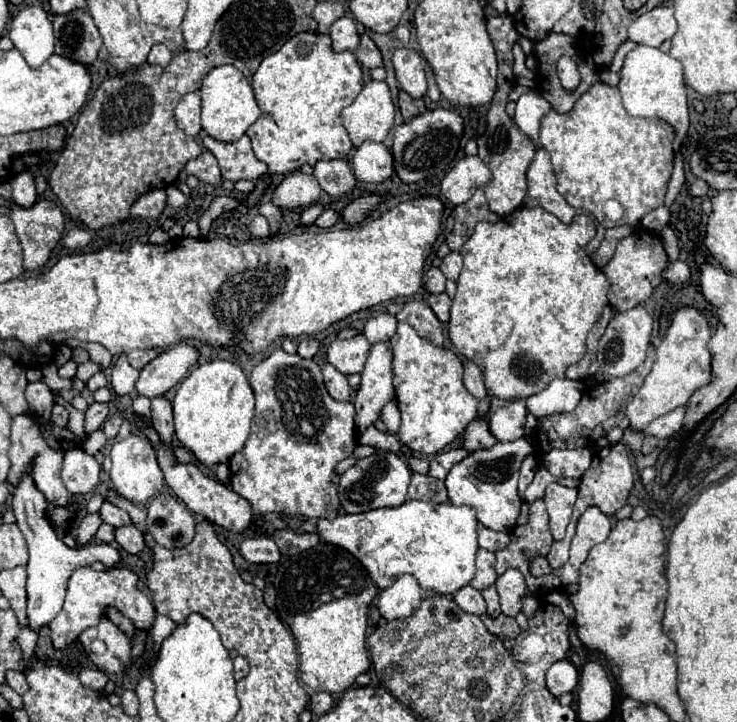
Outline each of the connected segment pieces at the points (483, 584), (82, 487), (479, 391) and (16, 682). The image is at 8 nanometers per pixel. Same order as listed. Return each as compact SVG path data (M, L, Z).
M489 550L477 552L477 574L471 580L471 586L477 590L485 590L487 586L493 586L497 580L495 574L495 554Z
M71 448L65 452L63 482L71 494L87 494L99 484L101 466L83 448Z
M467 362L467 364L465 364L463 382L465 382L465 388L467 388L477 400L483 400L483 398L487 396L487 388L483 386L483 370L479 370L479 366L475 366L475 362Z
M7 672L7 684L9 684L17 694L25 694L25 692L29 690L23 672Z

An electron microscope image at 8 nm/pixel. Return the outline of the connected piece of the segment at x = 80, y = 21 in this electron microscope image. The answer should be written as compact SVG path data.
M71 10L67 14L53 14L55 54L71 58L81 64L91 64L103 44L103 38L87 10Z

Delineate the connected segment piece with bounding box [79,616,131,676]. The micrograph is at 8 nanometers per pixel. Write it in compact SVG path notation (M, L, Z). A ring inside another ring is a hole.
M103 616L97 626L87 628L83 634L79 634L79 642L87 652L91 652L93 640L101 640L105 644L105 652L93 656L95 666L121 676L131 664L131 646L123 630L119 630L107 616Z

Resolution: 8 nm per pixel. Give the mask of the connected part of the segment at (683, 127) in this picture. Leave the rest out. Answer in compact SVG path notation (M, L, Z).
M637 46L625 58L621 68L621 84L619 84L623 104L631 116L641 118L659 118L675 128L676 136L672 142L674 154L687 135L689 128L689 110L687 110L687 86L683 78L683 66L679 60L651 46Z

